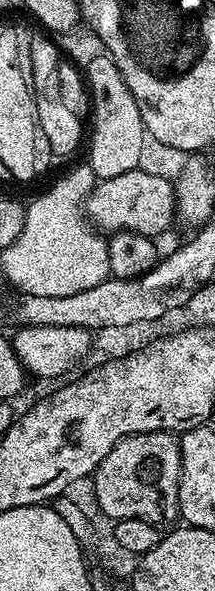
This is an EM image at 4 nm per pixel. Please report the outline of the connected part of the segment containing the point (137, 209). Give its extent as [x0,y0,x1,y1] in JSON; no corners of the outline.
[84,168,176,239]

